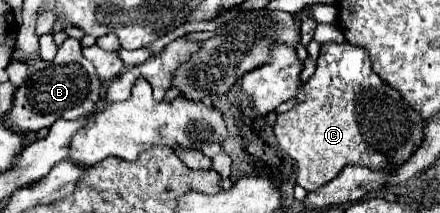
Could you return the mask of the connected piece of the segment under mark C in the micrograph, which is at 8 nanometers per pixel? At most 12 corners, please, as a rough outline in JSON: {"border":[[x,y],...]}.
{"border":[[323,44],[275,120],[307,192],[401,166],[423,116],[365,48]]}

